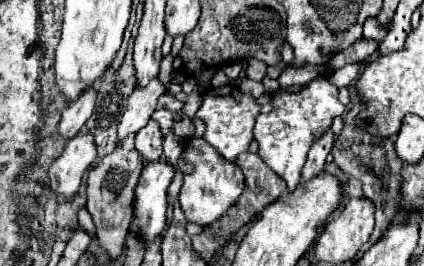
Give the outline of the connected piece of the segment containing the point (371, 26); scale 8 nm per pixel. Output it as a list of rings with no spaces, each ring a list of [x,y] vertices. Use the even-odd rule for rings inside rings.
[[[368,19],[368,21],[364,23],[364,35],[366,35],[368,39],[378,39],[378,41],[382,41],[382,39],[386,37],[386,33],[390,31],[390,25],[392,25],[392,21],[386,23],[386,27],[382,27],[382,25],[378,23],[378,19]]]

